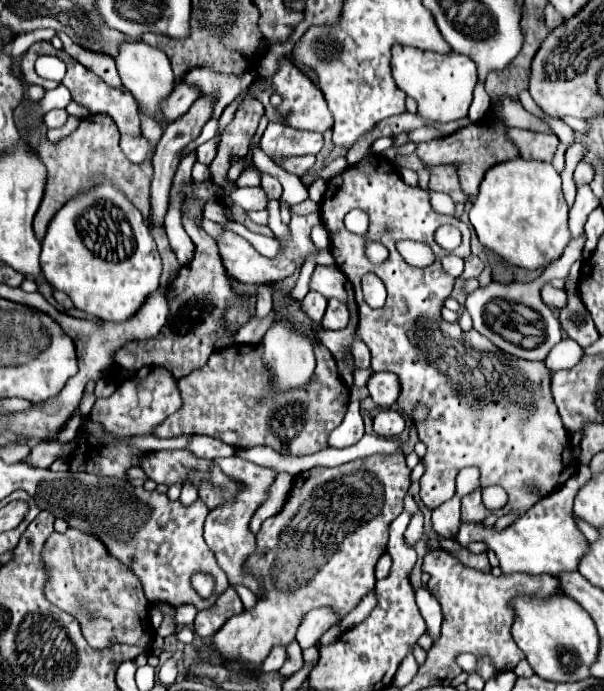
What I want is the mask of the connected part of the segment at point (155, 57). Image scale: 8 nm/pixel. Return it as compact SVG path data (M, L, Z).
M126 42L120 46L120 54L116 56L116 68L122 84L132 92L142 112L162 126L164 118L160 112L160 102L164 102L164 98L168 98L168 94L174 90L174 72L170 68L168 56L152 46L148 48L144 42Z

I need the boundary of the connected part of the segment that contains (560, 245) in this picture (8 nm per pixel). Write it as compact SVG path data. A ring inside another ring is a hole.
M504 162L492 166L480 194L470 210L470 224L474 226L482 246L500 254L512 266L526 270L538 270L558 260L570 242L568 230L568 206L560 188L560 174L552 164L526 162Z

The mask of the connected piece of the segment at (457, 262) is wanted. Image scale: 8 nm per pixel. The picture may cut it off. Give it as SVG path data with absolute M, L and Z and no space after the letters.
M446 256L446 258L442 260L442 266L444 266L444 270L446 270L450 276L458 278L458 276L462 274L462 270L464 270L464 260L458 258L458 256Z

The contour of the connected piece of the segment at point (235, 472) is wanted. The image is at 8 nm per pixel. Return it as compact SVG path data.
M232 456L226 460L216 460L216 464L222 468L222 472L226 476L230 476L236 482L244 484L244 490L238 494L236 502L228 504L228 506L220 506L216 510L212 510L206 518L206 526L204 526L204 540L210 546L212 554L218 560L218 566L226 572L230 584L244 584L248 586L254 594L258 594L258 582L242 572L244 560L248 558L248 554L252 554L252 550L256 550L256 538L250 532L250 518L256 512L256 508L266 500L266 492L270 488L270 484L276 478L276 472L270 472L270 468L262 468L256 464L250 464L246 460L242 460L240 456Z

